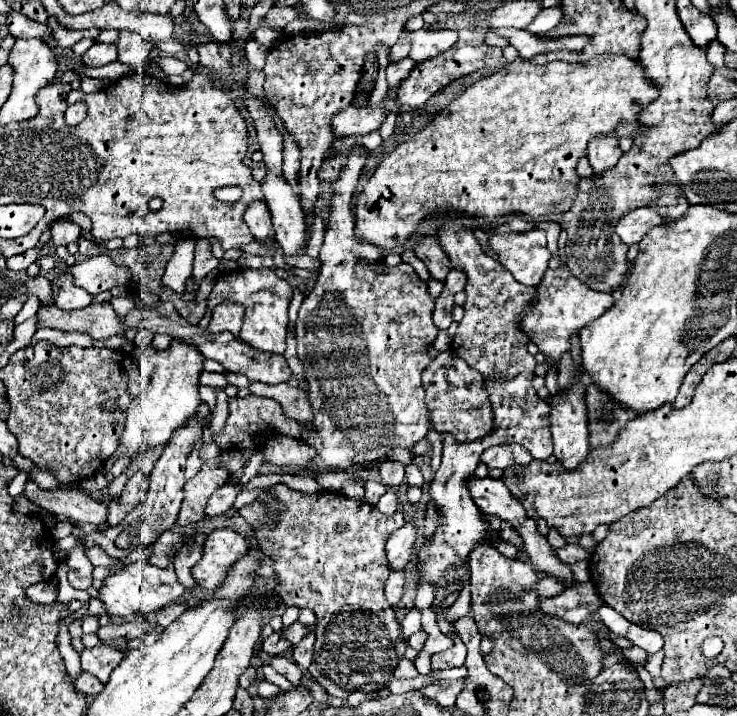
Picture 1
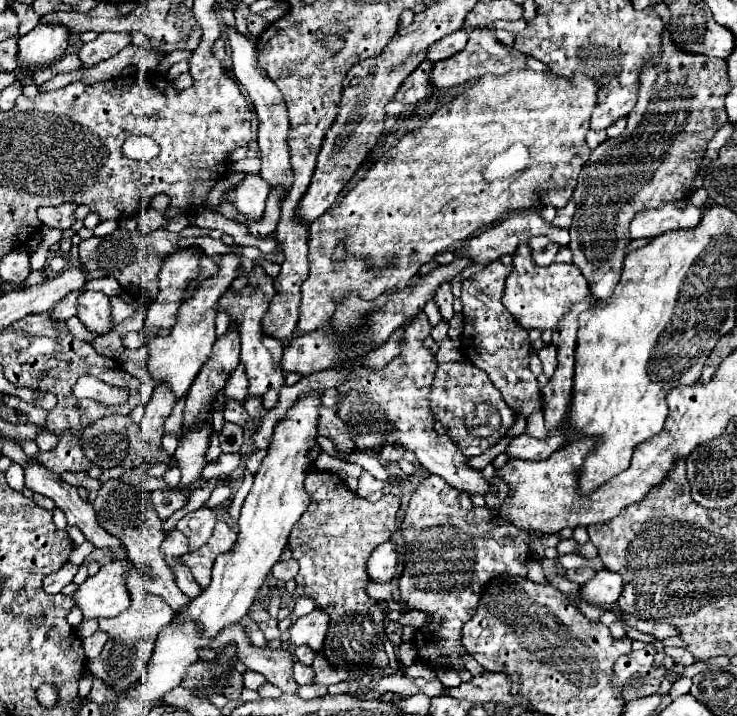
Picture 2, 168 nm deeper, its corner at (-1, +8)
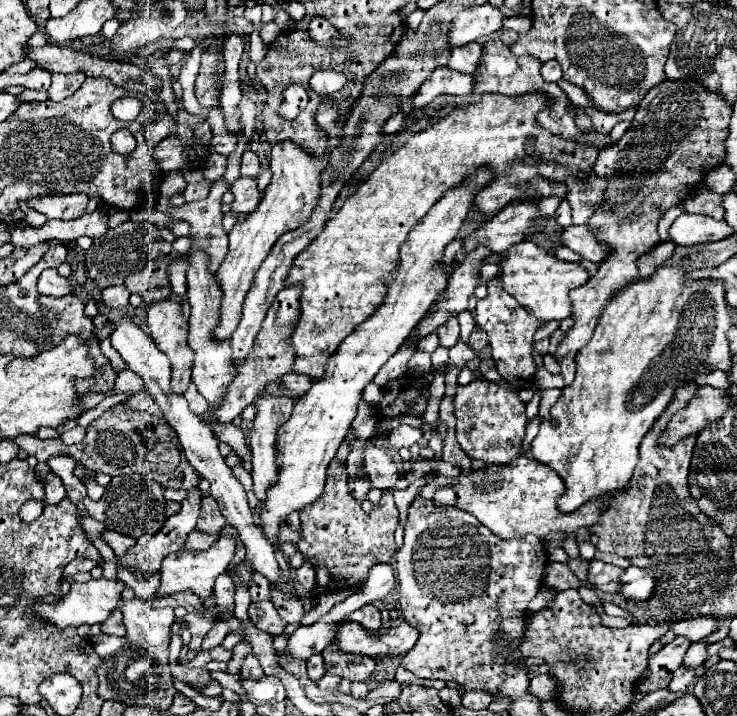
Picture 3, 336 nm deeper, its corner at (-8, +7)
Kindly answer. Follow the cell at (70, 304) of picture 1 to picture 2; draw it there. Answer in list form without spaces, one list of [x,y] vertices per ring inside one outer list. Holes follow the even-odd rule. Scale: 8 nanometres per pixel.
[[[83,291],[79,295],[79,319],[87,329],[103,335],[111,331],[111,305],[109,297],[101,291]]]

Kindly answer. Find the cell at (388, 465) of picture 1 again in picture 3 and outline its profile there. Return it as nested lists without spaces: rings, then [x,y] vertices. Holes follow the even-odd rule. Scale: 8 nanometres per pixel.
[[[406,424],[394,428],[394,430],[388,434],[390,446],[396,448],[396,450],[400,450],[400,448],[410,448],[410,446],[414,446],[420,438],[422,438],[422,430],[420,430],[420,428],[406,426]]]

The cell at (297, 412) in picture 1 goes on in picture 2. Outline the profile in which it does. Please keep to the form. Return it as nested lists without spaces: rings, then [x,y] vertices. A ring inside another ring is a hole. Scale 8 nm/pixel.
[[[325,405],[319,407],[319,433],[323,437],[331,437],[335,441],[335,447],[341,453],[351,453],[353,451],[353,441],[351,441],[351,431],[347,425],[337,417],[337,413]]]

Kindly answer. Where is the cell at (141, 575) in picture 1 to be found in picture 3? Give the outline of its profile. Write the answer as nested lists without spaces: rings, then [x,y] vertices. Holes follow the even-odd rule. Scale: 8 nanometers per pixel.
[[[100,578],[100,580],[90,580],[86,584],[78,584],[78,582],[72,582],[70,584],[70,592],[60,598],[58,602],[36,602],[36,606],[32,608],[32,612],[40,618],[40,620],[46,620],[50,624],[54,624],[56,628],[68,628],[68,626],[82,626],[82,624],[102,624],[110,612],[120,604],[120,592],[124,590],[124,584],[122,582],[114,582],[114,580],[106,580],[106,578]]]

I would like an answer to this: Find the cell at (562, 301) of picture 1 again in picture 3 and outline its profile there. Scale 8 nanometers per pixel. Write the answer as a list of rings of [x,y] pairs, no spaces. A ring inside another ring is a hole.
[[[526,240],[510,246],[500,254],[504,260],[500,262],[500,282],[502,288],[514,296],[522,306],[528,308],[540,322],[564,320],[570,316],[570,290],[586,284],[590,278],[588,272],[578,262],[564,262],[554,258],[544,248],[538,248],[534,242]]]

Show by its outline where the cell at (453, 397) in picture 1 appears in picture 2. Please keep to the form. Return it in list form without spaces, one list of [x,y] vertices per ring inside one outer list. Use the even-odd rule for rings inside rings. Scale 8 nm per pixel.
[[[467,359],[443,363],[437,369],[429,401],[435,421],[441,421],[445,425],[447,435],[459,445],[465,457],[481,455],[487,447],[495,445],[505,435],[505,431],[515,423],[513,411],[505,405],[501,393],[495,389],[491,379],[487,379],[487,373],[469,363]]]

